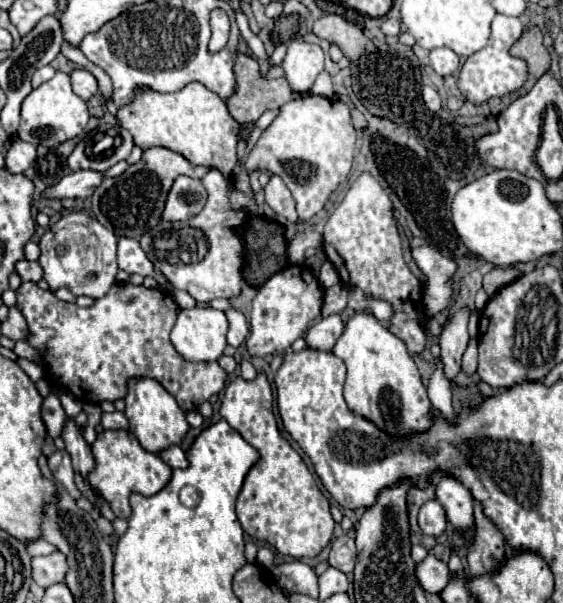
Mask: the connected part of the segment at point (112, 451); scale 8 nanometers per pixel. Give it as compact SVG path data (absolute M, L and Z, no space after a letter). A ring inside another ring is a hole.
M102 431L98 433L96 441L92 443L92 453L96 459L96 469L90 473L88 481L92 487L100 491L106 503L112 507L116 517L128 519L132 515L130 495L154 495L166 487L172 479L172 467L166 465L156 453L142 449L138 439L130 431Z

